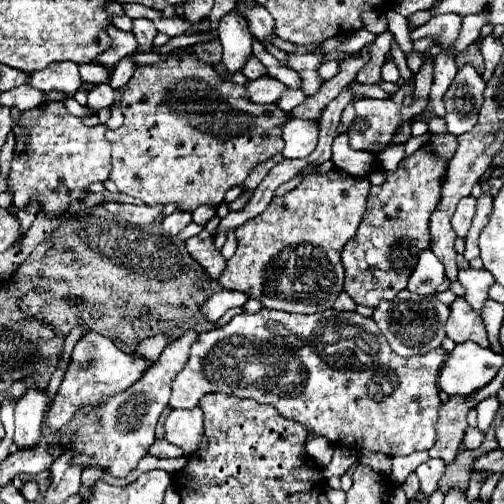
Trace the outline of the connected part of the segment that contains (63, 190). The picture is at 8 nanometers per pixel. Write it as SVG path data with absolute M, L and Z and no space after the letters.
M50 101L24 111L12 131L16 135L16 149L8 187L14 193L14 205L18 209L30 199L36 199L48 217L56 217L66 211L70 201L82 199L90 183L108 179L110 143L104 137L106 125L86 127L80 117L68 113L64 103Z

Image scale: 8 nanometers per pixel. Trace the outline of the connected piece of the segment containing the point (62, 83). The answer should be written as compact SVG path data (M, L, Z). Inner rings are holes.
M68 61L50 63L48 67L44 67L44 71L34 71L28 79L28 85L38 87L44 93L60 91L66 97L72 97L80 87L80 83L82 79L78 73L78 63L68 63Z

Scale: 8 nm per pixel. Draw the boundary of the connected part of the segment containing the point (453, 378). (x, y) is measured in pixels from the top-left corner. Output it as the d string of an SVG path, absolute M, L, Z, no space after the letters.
M466 341L466 343L456 345L454 351L448 355L438 377L438 385L448 395L470 395L472 391L488 385L496 377L500 367L502 367L502 355L496 355L492 349L480 347L478 343Z

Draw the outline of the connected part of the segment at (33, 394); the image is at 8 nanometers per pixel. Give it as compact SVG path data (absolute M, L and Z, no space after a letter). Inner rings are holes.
M30 387L22 399L16 401L16 433L14 443L18 447L32 447L40 439L40 425L48 407L48 389Z

